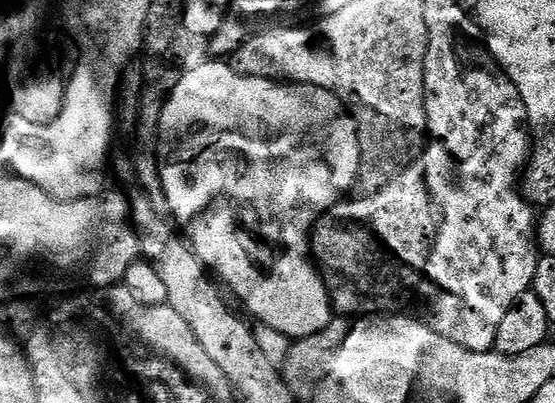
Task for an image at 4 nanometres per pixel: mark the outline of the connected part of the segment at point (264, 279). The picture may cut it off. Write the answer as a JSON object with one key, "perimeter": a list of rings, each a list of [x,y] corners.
{"perimeter":[[[212,62],[216,64],[200,64],[189,67],[183,78],[178,82],[178,86],[174,86],[174,90],[168,96],[166,102],[166,110],[162,110],[162,122],[160,123],[160,151],[158,153],[160,157],[160,176],[163,178],[165,188],[165,199],[170,202],[173,212],[176,214],[175,219],[179,221],[181,225],[188,224],[188,232],[186,228],[186,236],[190,241],[196,253],[200,256],[200,259],[204,261],[205,265],[209,269],[214,270],[216,268],[215,275],[219,277],[221,281],[225,280],[226,283],[232,287],[232,292],[253,312],[254,315],[260,319],[259,323],[266,328],[273,328],[278,330],[282,334],[286,334],[290,338],[303,338],[306,336],[313,336],[320,332],[327,324],[331,324],[334,319],[334,309],[332,306],[332,300],[328,297],[328,287],[324,284],[323,278],[320,276],[317,265],[314,263],[314,257],[312,254],[312,246],[310,243],[310,237],[312,234],[312,228],[316,224],[316,221],[320,215],[324,212],[330,211],[340,200],[343,200],[345,196],[349,195],[350,189],[356,182],[356,175],[360,173],[360,143],[358,142],[358,134],[356,133],[356,124],[352,121],[351,115],[346,111],[343,104],[336,99],[332,93],[327,92],[325,88],[313,88],[307,84],[292,84],[289,86],[284,82],[277,82],[274,80],[263,80],[257,76],[243,76],[238,74],[231,63],[228,62]]]}

